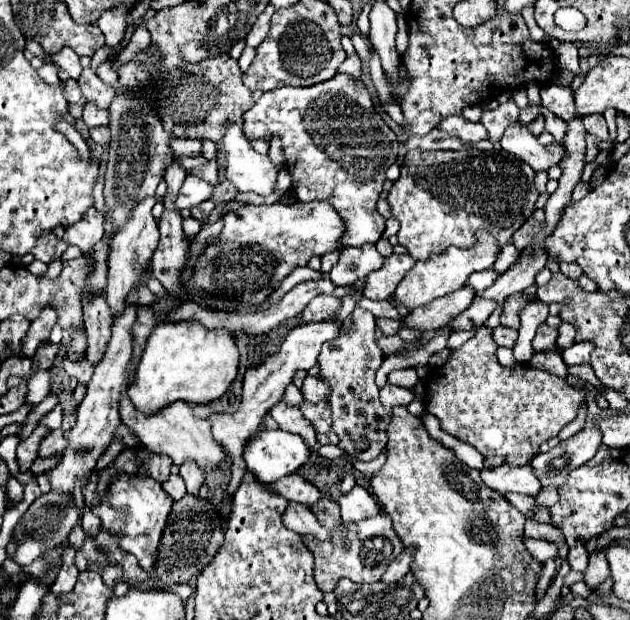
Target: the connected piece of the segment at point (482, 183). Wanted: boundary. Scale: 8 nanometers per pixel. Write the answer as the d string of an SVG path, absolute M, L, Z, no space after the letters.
M477 146L461 150L435 150L435 152L409 150L401 166L401 176L399 180L393 182L393 188L389 190L387 196L393 216L401 224L397 232L399 244L405 246L415 260L425 260L429 258L429 254L443 252L449 246L473 246L475 230L485 228L489 234L497 238L499 246L505 246L511 242L513 232L535 210L535 200L539 194L535 190L533 178L535 170L523 160L517 160L513 154L505 152L503 148L497 148L495 152L485 152L479 150Z

